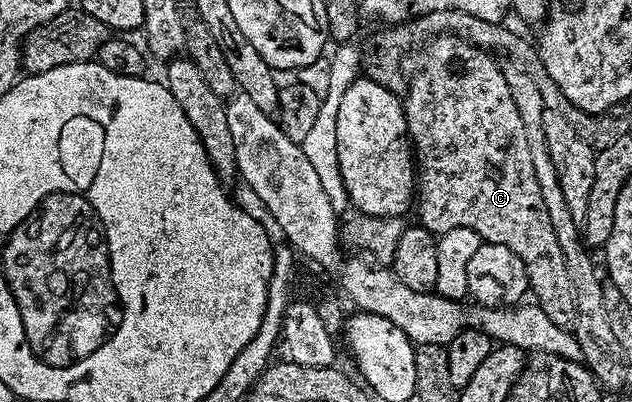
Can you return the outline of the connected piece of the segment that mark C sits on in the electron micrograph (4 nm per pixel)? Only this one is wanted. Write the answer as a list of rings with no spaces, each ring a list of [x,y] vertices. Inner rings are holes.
[[[444,34],[428,43],[421,58],[421,71],[408,79],[403,105],[415,151],[415,211],[421,217],[420,225],[434,236],[453,228],[469,228],[478,233],[482,242],[511,248],[527,268],[529,288],[541,310],[559,328],[572,331],[576,324],[575,292],[571,276],[567,276],[567,260],[563,260],[563,248],[555,240],[555,228],[551,228],[551,216],[547,216],[547,204],[543,204],[543,192],[539,192],[539,180],[535,180],[535,164],[531,164],[531,148],[527,148],[527,132],[523,132],[519,108],[511,100],[504,69],[497,67],[493,58],[496,57],[492,53],[454,34]]]

